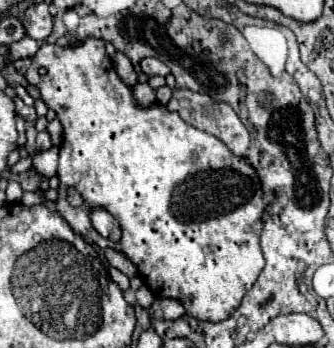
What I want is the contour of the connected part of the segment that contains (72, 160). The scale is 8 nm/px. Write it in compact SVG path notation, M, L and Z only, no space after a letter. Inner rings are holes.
M90 37L72 49L44 43L32 57L26 79L38 87L46 105L56 111L64 125L58 165L58 213L78 235L90 239L100 249L112 247L124 253L138 267L142 283L150 287L156 297L178 299L190 317L202 321L216 323L228 319L240 307L244 293L252 289L264 267L264 255L258 241L264 215L262 187L256 171L246 159L236 157L220 139L194 129L184 123L178 113L170 113L162 105L152 105L148 109L138 107L132 89L124 85L114 71L102 39ZM68 185L78 189L84 205L68 205ZM98 207L118 219L122 227L122 239L118 243L112 243L94 231L90 211Z

